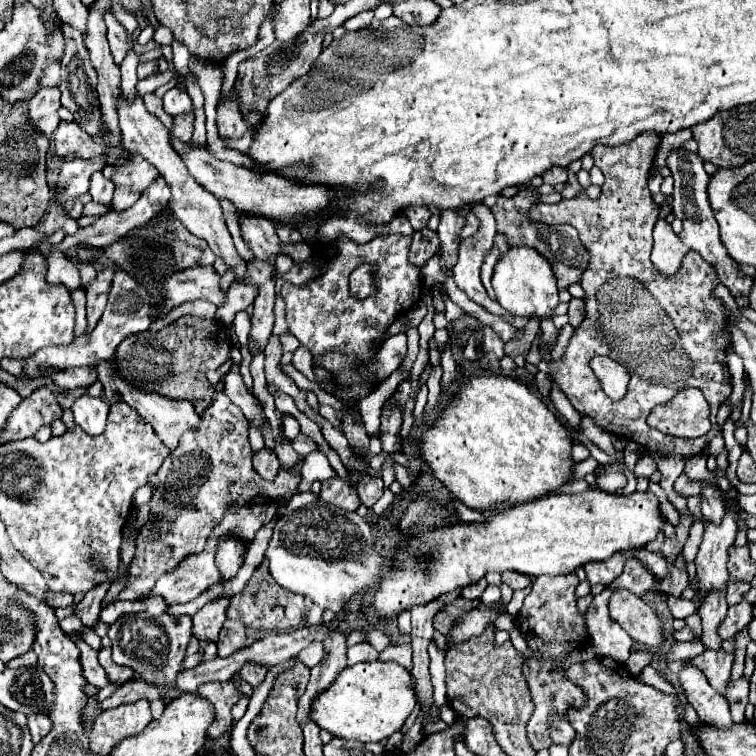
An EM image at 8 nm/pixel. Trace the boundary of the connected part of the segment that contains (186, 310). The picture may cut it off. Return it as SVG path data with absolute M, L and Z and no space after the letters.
M194 300L181 304L174 309L172 309L163 318L158 318L150 331L160 331L164 326L176 321L183 315L192 315L196 317L203 317L208 319L214 319L217 306L205 300Z

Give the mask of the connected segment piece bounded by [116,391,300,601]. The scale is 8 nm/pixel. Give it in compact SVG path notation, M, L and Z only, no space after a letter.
M222 391L216 393L212 405L202 413L200 427L180 437L178 447L170 451L156 475L160 483L150 499L150 519L138 533L136 555L128 569L128 585L118 593L116 601L140 599L154 587L160 575L172 571L186 555L202 551L208 535L232 501L240 505L264 503L260 495L296 493L300 483L296 473L280 471L274 481L266 481L254 471L248 421L240 407L232 405Z

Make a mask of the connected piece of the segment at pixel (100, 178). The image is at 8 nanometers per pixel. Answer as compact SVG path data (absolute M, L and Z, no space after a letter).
M100 171L94 173L92 179L90 179L92 201L96 201L96 203L110 203L112 201L112 193L114 193L114 183L110 179L106 179Z

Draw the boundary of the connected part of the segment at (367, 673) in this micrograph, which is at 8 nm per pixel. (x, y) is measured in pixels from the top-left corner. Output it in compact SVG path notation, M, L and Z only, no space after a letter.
M366 661L340 671L334 683L312 699L310 717L320 727L340 739L378 743L400 731L416 705L410 689L410 673L394 661Z

